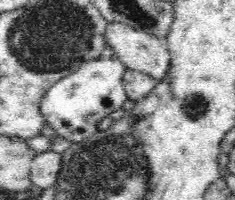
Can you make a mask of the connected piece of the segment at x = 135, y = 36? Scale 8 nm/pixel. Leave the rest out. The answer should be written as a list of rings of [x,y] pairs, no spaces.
[[[107,21],[103,40],[124,67],[148,73],[157,81],[167,72],[167,44],[154,35],[136,30],[122,21]]]

